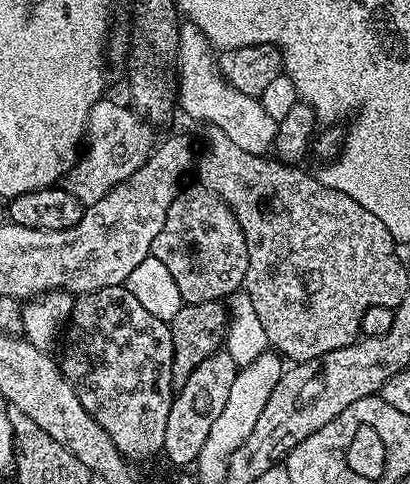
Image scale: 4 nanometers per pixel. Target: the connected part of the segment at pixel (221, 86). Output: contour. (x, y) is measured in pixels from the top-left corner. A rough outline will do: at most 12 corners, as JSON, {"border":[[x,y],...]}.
{"border":[[180,26],[178,108],[268,156],[276,120],[234,90],[198,26]]}

